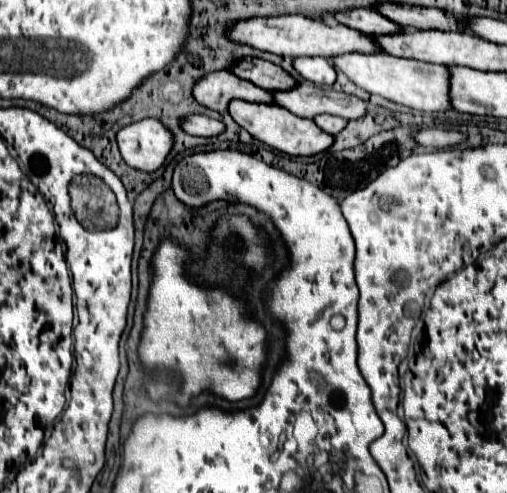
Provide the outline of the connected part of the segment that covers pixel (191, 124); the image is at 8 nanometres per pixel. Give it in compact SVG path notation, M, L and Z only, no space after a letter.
M190 115L182 119L182 127L190 135L200 135L200 137L216 137L224 133L226 125L218 119L210 119L206 115Z

